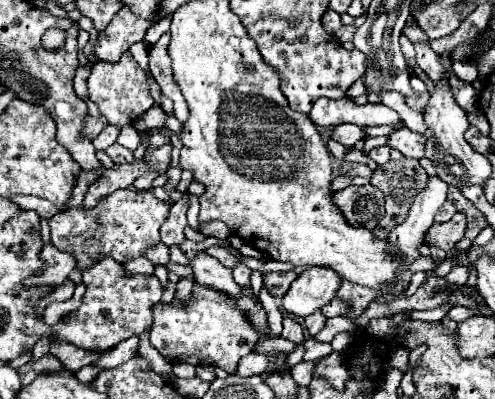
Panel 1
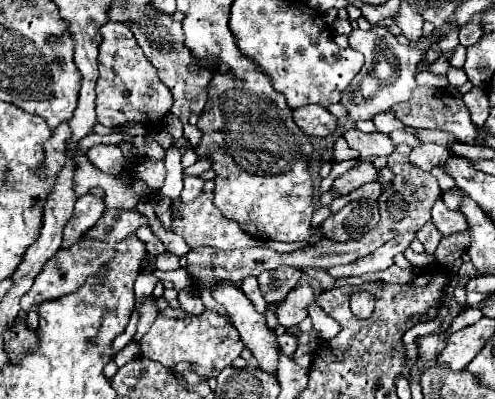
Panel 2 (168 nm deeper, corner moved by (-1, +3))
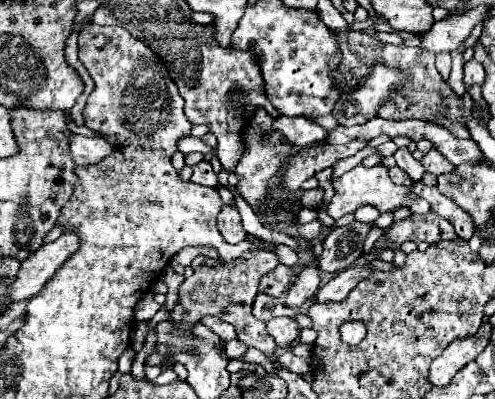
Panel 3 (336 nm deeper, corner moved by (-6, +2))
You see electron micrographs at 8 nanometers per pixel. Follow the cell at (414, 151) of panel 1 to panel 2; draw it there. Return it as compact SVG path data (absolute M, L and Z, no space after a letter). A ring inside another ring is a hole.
M421 143L419 147L411 149L409 161L413 165L421 167L423 171L431 171L435 165L443 163L449 153L451 151L447 147L441 147L441 145L435 145L435 143Z

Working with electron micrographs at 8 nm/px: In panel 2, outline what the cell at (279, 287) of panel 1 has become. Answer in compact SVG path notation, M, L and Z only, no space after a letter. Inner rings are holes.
M281 265L277 269L271 269L271 271L261 273L261 277L257 277L257 281L259 281L259 289L261 289L265 301L267 303L279 303L279 301L285 299L285 295L293 287L297 287L301 275L303 273L299 269Z

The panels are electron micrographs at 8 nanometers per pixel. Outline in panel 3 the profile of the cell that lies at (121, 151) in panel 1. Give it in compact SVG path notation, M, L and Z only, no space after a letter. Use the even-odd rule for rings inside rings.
M72 134L70 136L70 156L76 166L88 166L100 162L104 156L108 156L112 146L104 138L86 138Z

